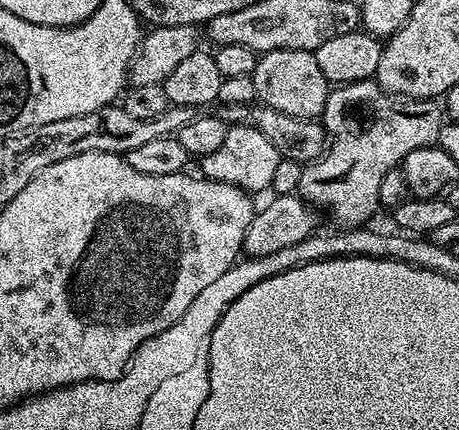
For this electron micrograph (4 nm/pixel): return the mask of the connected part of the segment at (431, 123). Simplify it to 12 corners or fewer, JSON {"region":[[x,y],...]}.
{"region":[[362,79],[327,92],[298,196],[359,229],[441,107]]}

